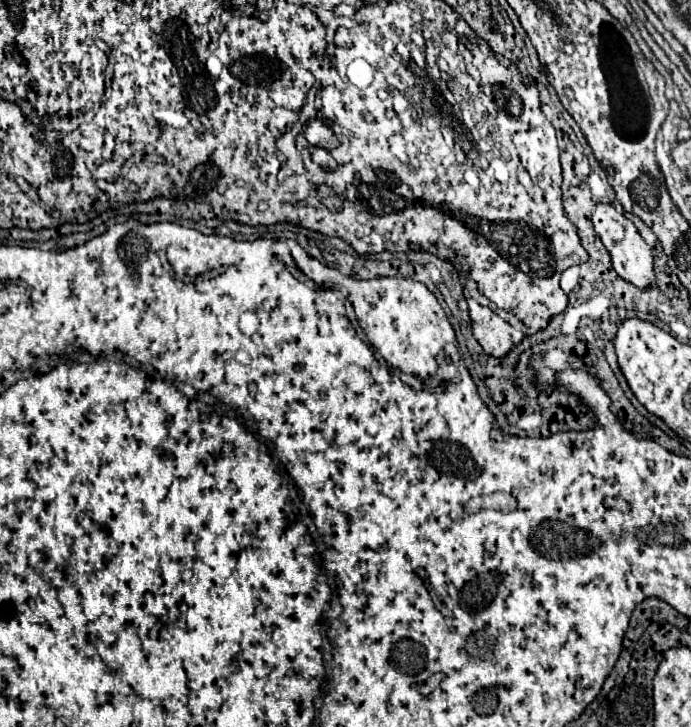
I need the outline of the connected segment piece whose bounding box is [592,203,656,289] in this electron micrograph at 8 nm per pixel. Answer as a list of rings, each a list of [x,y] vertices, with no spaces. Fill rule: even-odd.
[[[596,205],[592,213],[592,223],[596,233],[600,235],[606,251],[612,257],[612,267],[614,271],[628,283],[632,283],[638,289],[654,289],[656,287],[656,275],[654,275],[654,257],[646,241],[640,237],[636,227],[632,225],[630,219],[626,219],[622,213],[618,213],[612,205]]]

